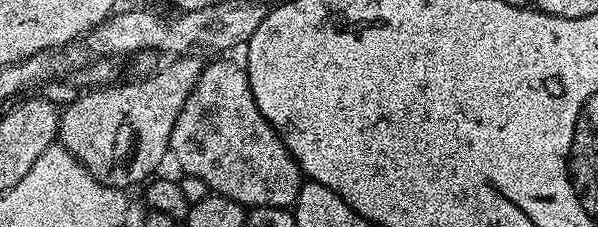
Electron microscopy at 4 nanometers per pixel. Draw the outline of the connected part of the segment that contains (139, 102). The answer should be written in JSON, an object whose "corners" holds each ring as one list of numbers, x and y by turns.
{"corners":[[196,56,173,57,169,62,172,63,165,70,160,70,141,82,124,82,121,86,104,84,99,88,92,88,89,94,74,99,68,107,63,107,59,145,66,147,100,183,108,187,129,189,128,186,151,179,157,173,155,170,163,164,164,157,169,157,178,112,182,112,182,104,186,104,190,92,194,92,194,84,198,84,198,78,205,68,205,63]]}

